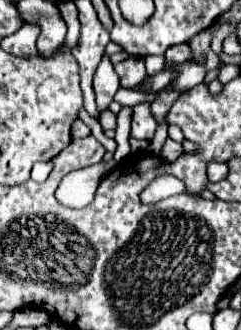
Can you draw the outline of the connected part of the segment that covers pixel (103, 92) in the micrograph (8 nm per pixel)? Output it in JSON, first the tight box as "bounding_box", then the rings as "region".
{"bounding_box":[93,41,123,111],"region":[[[112,41],[105,48],[105,53],[97,71],[95,71],[95,79],[93,79],[93,89],[97,95],[97,107],[99,111],[107,109],[109,103],[113,101],[113,95],[119,89],[119,81],[117,81],[117,73],[113,73],[113,63],[109,61],[109,55],[115,52],[123,51],[123,49]]]}

